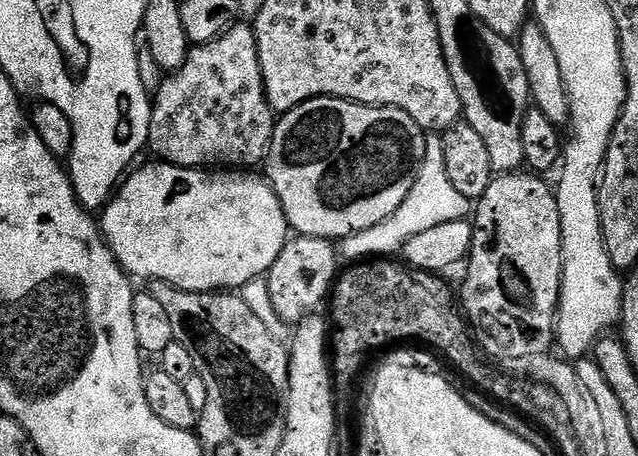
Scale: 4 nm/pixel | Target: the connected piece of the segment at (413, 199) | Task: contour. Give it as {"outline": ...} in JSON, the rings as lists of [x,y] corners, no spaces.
{"outline":[[[431,135],[427,138],[425,147],[425,159],[421,163],[421,171],[413,183],[413,191],[405,195],[405,203],[389,215],[377,227],[369,227],[360,233],[354,233],[351,237],[344,237],[338,242],[337,252],[344,262],[359,263],[364,259],[383,259],[388,255],[395,255],[402,250],[403,245],[413,235],[421,235],[421,231],[429,231],[441,223],[453,223],[464,220],[472,212],[472,202],[457,187],[453,187],[449,175],[445,175],[445,151],[443,139],[439,135]]]}

